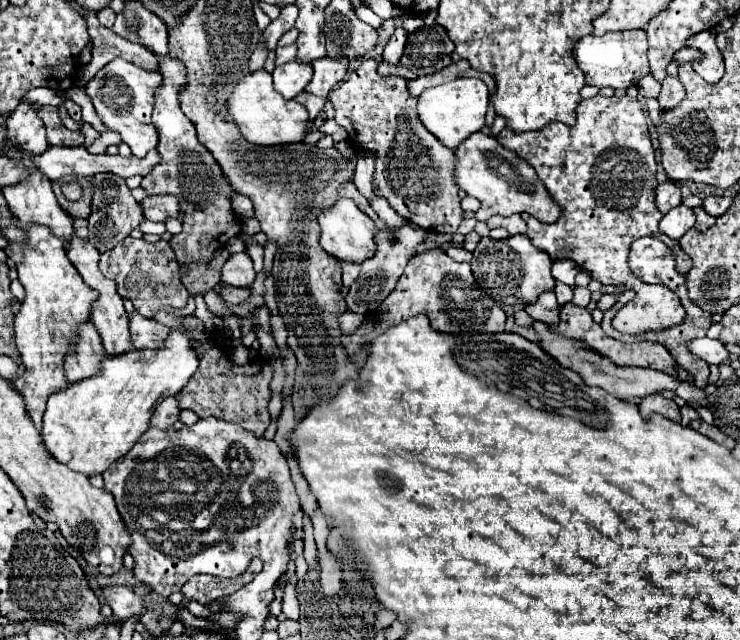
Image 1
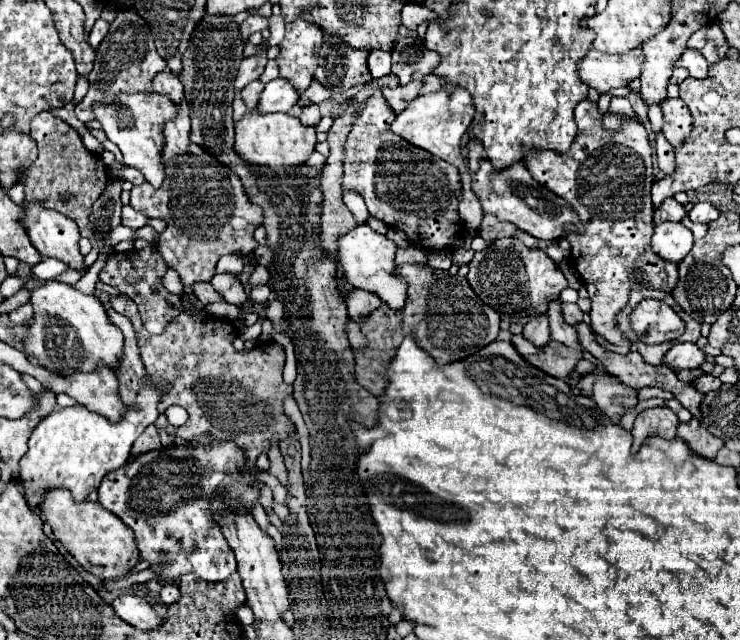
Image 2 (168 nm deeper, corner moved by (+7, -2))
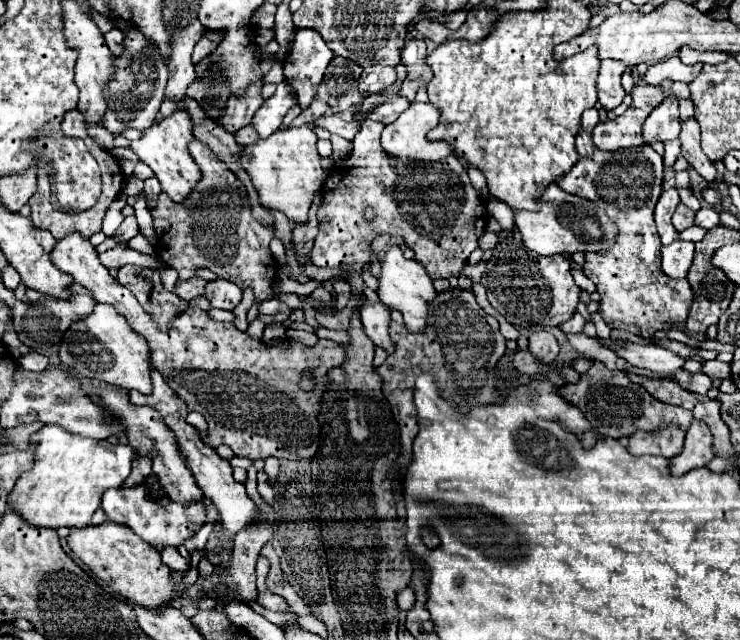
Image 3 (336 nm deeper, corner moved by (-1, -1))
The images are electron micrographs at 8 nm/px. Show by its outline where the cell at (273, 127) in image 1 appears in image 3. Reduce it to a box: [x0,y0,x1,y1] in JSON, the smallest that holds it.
[240,125,324,223]

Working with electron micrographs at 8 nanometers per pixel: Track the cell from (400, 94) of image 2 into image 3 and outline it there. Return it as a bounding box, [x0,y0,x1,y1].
[364,95,410,125]

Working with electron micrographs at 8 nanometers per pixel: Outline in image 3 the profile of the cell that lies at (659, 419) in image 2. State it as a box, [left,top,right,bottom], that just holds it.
[628,425,686,459]

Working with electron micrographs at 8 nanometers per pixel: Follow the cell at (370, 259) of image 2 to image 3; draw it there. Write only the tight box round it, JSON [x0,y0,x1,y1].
[378,245,436,331]

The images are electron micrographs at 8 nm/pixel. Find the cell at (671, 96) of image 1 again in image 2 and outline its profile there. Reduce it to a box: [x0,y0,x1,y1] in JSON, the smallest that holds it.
[662,98,692,150]

